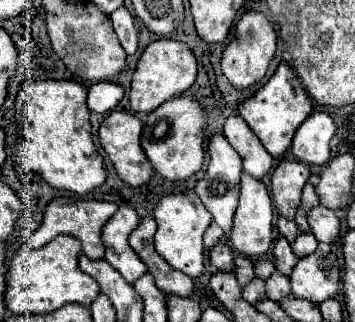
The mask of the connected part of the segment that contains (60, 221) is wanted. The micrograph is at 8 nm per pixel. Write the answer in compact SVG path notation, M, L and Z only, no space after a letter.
M57 196L57 198L53 198L47 204L43 222L35 230L35 234L29 238L29 246L31 248L39 248L39 246L45 246L51 238L55 238L59 234L67 234L67 236L75 236L77 240L81 240L81 248L83 248L83 254L87 258L101 260L103 258L101 228L115 214L115 210L117 210L117 204L113 204L113 202L101 202L101 200L67 200L63 196Z

